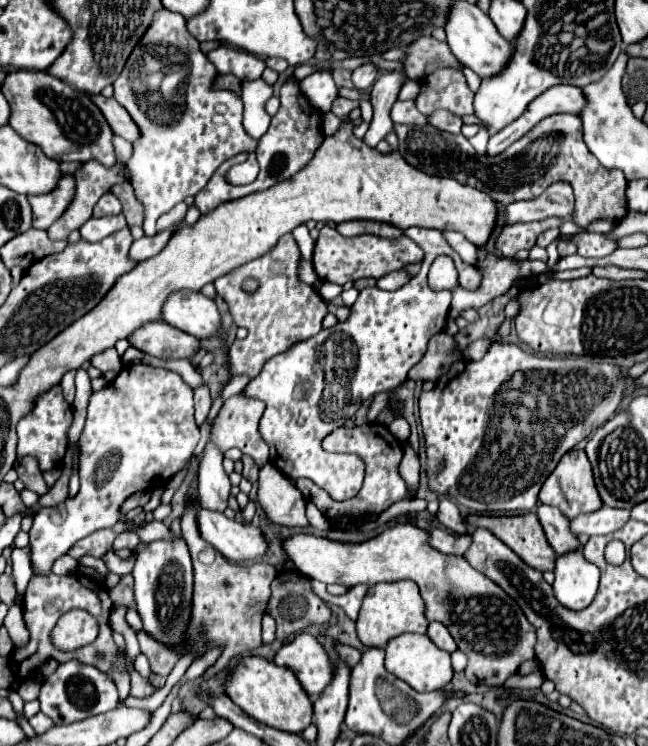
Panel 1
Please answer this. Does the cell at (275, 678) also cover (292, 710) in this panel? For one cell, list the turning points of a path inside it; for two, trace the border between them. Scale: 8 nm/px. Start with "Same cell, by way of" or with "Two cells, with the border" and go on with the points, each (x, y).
Same cell, by way of (284, 694)

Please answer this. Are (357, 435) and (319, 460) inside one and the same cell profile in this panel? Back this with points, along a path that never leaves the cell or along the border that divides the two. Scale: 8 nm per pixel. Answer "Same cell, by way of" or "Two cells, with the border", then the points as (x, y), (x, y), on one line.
Two cells, with the border (364, 479), (365, 464), (358, 455), (330, 453), (322, 448), (322, 440), (332, 430), (343, 427)

